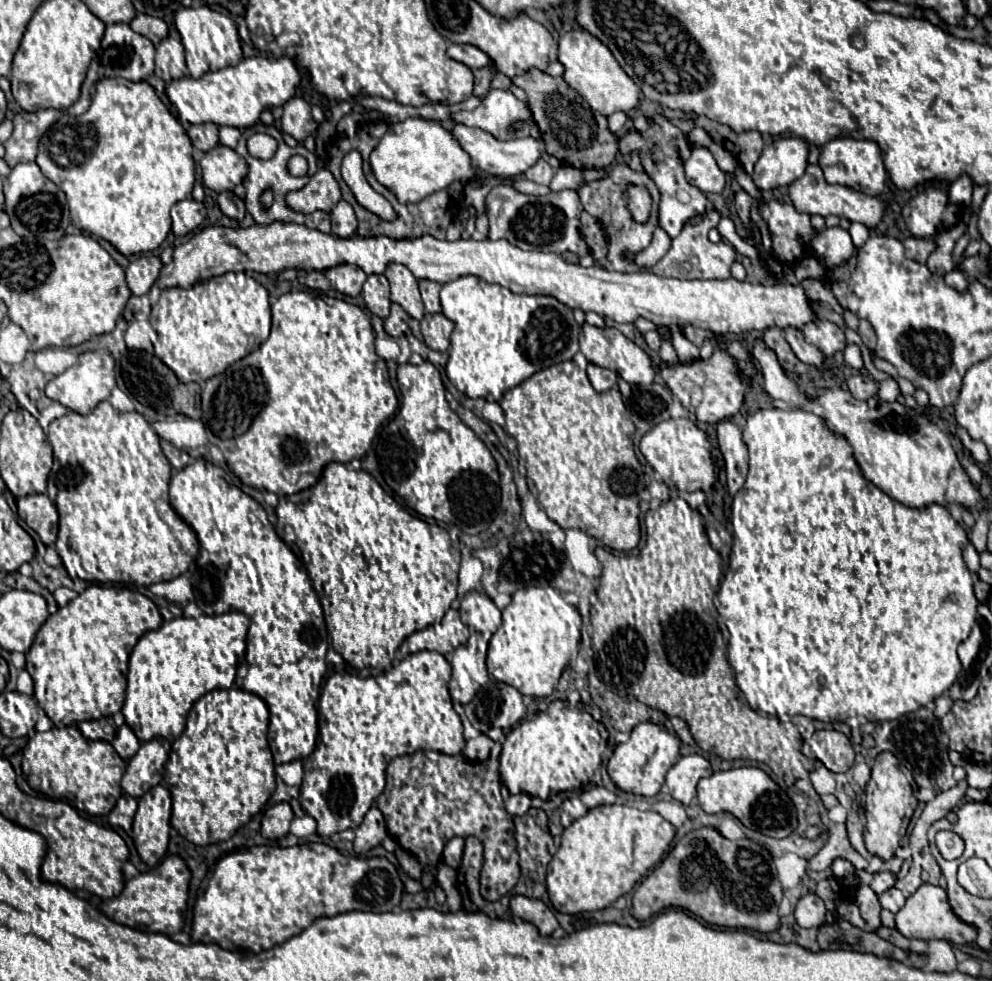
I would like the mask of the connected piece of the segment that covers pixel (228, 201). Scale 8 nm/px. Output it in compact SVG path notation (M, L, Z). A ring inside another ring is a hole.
M224 191L218 195L218 205L222 209L222 213L230 219L236 219L236 221L242 221L242 217L246 215L246 207L244 207L244 201L238 199L232 191Z

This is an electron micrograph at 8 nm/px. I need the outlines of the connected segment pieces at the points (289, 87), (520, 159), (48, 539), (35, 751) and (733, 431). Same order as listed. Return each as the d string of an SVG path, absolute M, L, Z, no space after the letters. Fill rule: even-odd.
M250 57L243 58L234 67L206 73L202 79L184 77L172 81L166 85L166 97L170 105L176 109L180 121L188 123L212 121L216 125L246 129L260 121L262 111L270 111L272 107L282 107L286 101L290 101L294 97L298 83L300 83L300 71L292 59Z
M456 123L450 133L460 143L460 147L470 155L472 165L486 177L516 177L516 175L524 173L528 167L532 167L532 163L536 163L536 159L540 159L540 155L544 151L542 139L526 137L526 139L514 139L514 141L498 141L496 137L488 135L486 131L466 127L462 123Z
M32 493L16 497L17 514L30 529L34 529L44 545L52 545L58 535L59 515L47 493Z
M52 727L46 733L36 733L34 737L30 737L30 741L24 747L22 769L24 769L26 781L30 783L32 789L36 789L48 797L54 797L54 799L64 799L64 801L72 803L72 807L76 807L78 811L84 811L88 815L108 815L112 811L112 807L116 805L118 797L122 795L120 779L124 775L126 763L114 751L114 747L106 741L88 741L82 735L78 735L78 739L76 739L66 729Z
M730 421L718 423L718 445L726 461L726 475L728 475L728 491L730 497L744 485L748 475L748 449L742 441L742 429Z

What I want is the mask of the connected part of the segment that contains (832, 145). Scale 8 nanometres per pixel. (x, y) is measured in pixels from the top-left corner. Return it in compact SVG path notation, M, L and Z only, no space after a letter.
M842 137L828 141L826 145L820 147L820 159L818 165L824 171L824 177L828 183L838 183L852 187L856 191L864 191L866 195L878 197L884 191L886 185L886 169L882 163L882 153L880 147L874 141L858 141L852 137Z

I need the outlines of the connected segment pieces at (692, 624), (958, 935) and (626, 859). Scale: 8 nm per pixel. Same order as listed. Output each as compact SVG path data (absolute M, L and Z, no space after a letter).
M672 499L672 501L662 503L656 511L648 511L646 513L646 525L648 525L648 539L646 539L646 545L640 550L636 560L631 560L631 555L616 556L602 547L595 549L595 556L602 565L602 577L600 577L600 585L596 589L600 607L592 607L592 629L594 629L594 633L592 633L592 649L594 649L594 655L596 655L596 673L598 673L598 677L606 683L608 689L612 689L620 697L636 697L638 701L646 703L652 709L660 709L670 717L684 719L688 723L690 731L692 731L692 737L694 737L696 744L704 751L716 753L722 759L764 761L766 765L770 765L775 774L784 777L788 787L792 787L799 779L809 777L810 772L820 767L822 763L816 759L807 758L802 754L802 737L798 729L791 722L782 722L774 717L758 715L756 711L750 709L750 705L746 705L746 701L742 705L742 695L740 695L740 689L738 689L738 685L734 681L734 671L732 671L732 667L728 663L728 657L726 657L726 643L724 643L724 637L722 637L722 633L720 633L720 629L716 625L716 619L714 619L714 617L718 617L713 599L722 578L722 557L712 549L712 545L710 545L710 541L706 537L701 514L697 510L690 508L686 501Z
M922 883L918 887L918 891L906 899L906 905L896 913L896 929L908 939L922 939L922 941L944 939L944 941L956 943L956 945L976 941L976 927L958 919L948 903L946 891L942 887L930 885L930 883Z
M618 803L590 809L586 817L572 821L572 825L564 829L560 849L556 851L556 855L548 865L546 887L548 887L548 895L554 910L563 914L578 915L608 907L618 897L632 891L632 887L662 861L674 835L676 835L674 825L670 825L656 811L642 811L634 807L618 805Z

